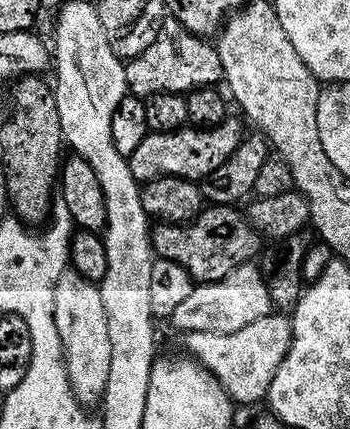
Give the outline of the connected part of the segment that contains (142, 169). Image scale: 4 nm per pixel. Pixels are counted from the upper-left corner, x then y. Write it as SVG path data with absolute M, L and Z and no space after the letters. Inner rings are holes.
M227 118L211 128L187 126L174 132L149 131L144 142L140 142L140 146L136 146L128 157L132 176L139 182L154 180L157 176L183 176L201 182L205 176L212 174L212 170L216 170L216 166L220 166L220 162L226 161L232 150L236 150L243 135L244 129L233 118Z

